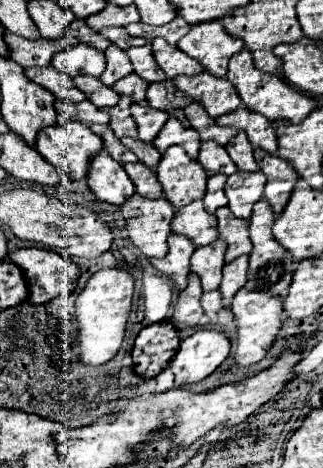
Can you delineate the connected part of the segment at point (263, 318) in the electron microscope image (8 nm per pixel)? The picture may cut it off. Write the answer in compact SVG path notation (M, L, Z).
M240 289L230 305L230 311L234 315L236 321L236 335L238 335L238 349L234 355L236 365L240 367L250 367L254 363L258 363L268 347L274 343L280 325L282 325L282 303L278 295L266 295L266 293L258 293L258 291L246 291Z

